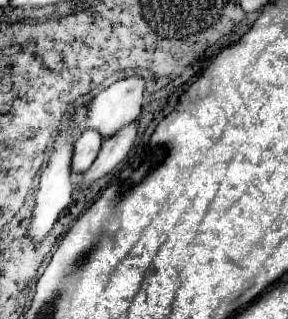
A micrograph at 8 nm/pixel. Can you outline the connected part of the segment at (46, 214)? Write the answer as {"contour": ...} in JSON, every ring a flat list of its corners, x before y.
{"contour":[[79,108,73,118,71,118,71,124,69,128,61,130,59,136,55,138,55,150,53,150,53,156,49,158,49,164,47,168,43,170,41,178,43,178,43,186,39,186,37,194,35,194,35,208,33,208,33,216,31,216,31,222,27,226,27,236,33,244,39,244,45,240,45,236,51,232,57,216,61,214,61,210,67,208,67,204,71,202,71,154,73,154,73,140,71,140,71,132,75,134,81,134,85,130,85,114,87,114,87,108]]}

